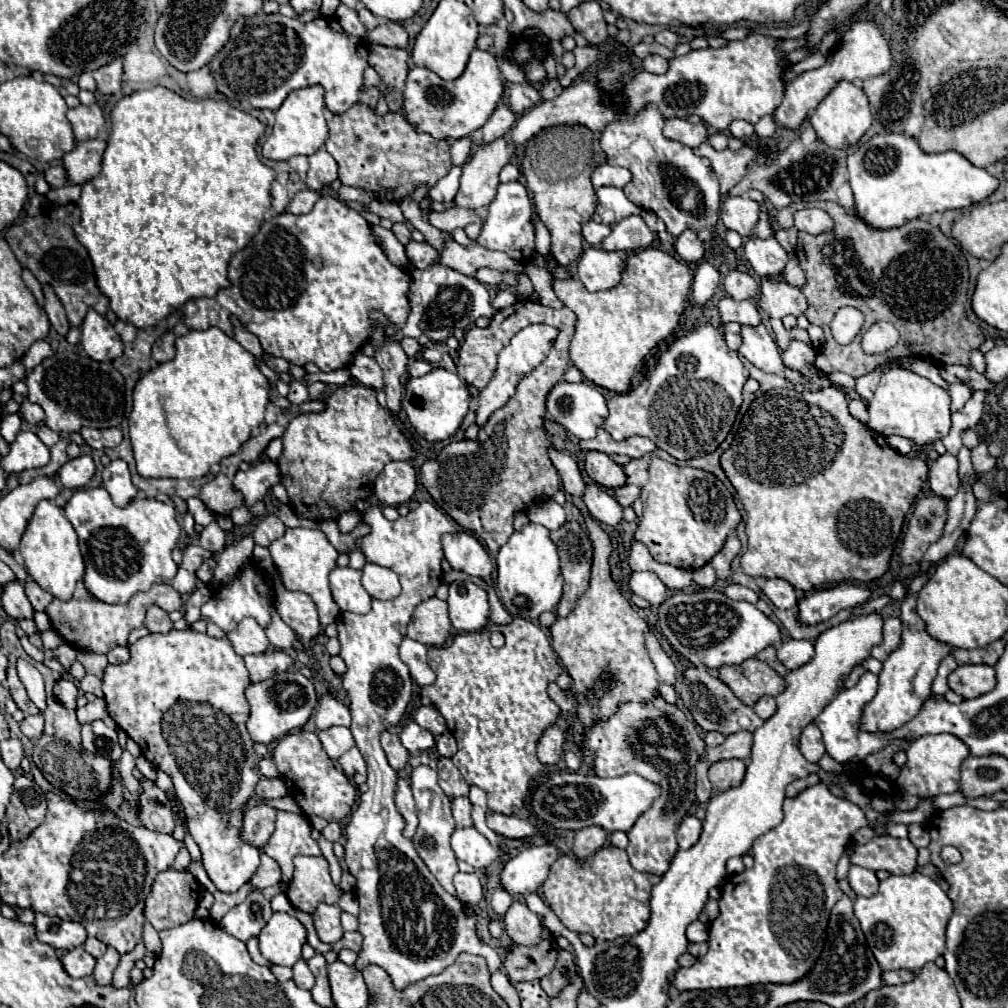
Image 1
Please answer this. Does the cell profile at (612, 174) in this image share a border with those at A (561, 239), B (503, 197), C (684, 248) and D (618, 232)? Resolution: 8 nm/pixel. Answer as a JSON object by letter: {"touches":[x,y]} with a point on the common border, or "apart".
{"A":{"touches":[593,172]},"B":"apart","C":"apart","D":"apart"}

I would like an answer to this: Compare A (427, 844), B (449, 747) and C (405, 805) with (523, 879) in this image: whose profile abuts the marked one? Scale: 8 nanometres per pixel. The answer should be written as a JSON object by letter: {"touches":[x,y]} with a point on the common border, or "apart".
{"A":"apart","B":"apart","C":"apart"}

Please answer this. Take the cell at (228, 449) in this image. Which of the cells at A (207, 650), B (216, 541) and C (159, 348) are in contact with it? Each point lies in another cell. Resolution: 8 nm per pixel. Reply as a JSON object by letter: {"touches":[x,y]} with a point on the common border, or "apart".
{"A":"apart","B":"apart","C":{"touches":[175,351]}}

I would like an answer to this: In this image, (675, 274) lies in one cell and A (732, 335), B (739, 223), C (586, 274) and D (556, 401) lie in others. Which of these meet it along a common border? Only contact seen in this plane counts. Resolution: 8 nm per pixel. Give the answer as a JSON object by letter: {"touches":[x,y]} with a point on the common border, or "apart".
{"A":"apart","B":"apart","C":{"touches":[603,289]},"D":{"touches":[589,382]}}

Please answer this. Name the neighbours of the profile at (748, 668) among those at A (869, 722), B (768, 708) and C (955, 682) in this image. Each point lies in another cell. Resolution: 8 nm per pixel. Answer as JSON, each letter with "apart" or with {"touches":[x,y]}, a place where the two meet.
{"A":"apart","B":{"touches":[761,697]},"C":"apart"}

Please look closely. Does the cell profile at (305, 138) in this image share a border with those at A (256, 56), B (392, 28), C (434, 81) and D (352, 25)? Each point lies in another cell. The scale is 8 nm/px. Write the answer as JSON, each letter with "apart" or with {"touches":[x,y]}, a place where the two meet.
{"A":{"touches":[305,87]},"B":"apart","C":"apart","D":"apart"}

